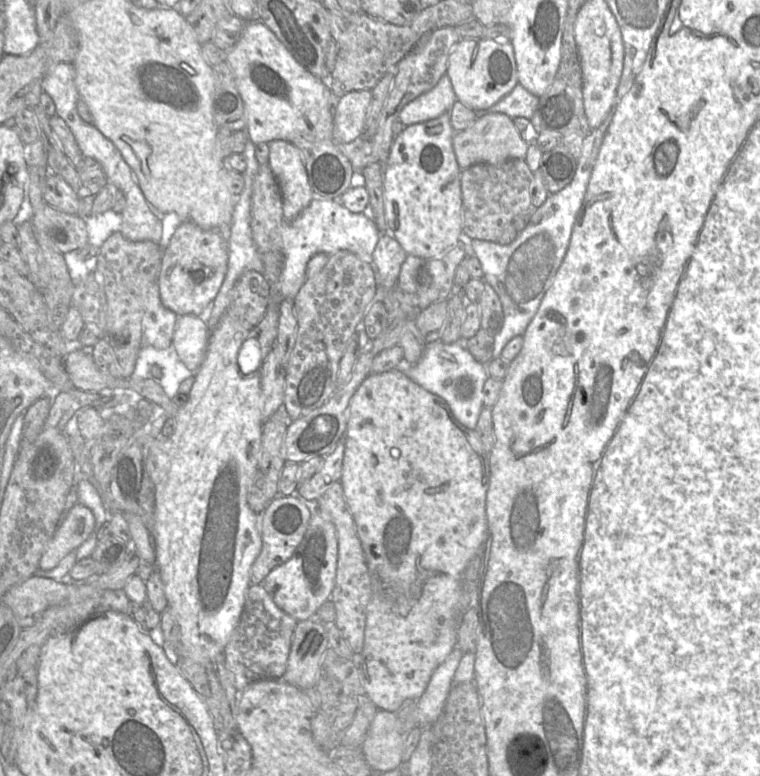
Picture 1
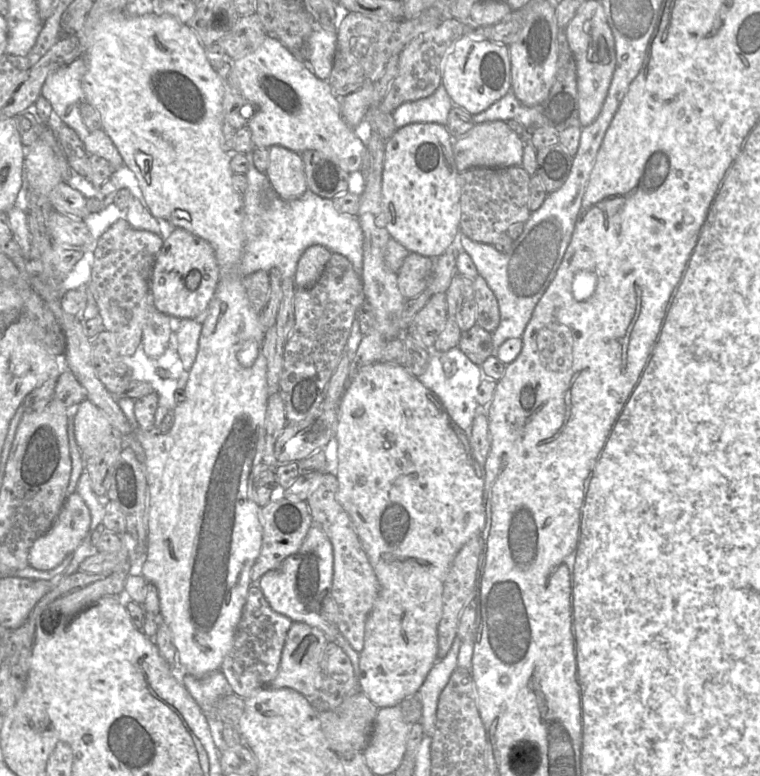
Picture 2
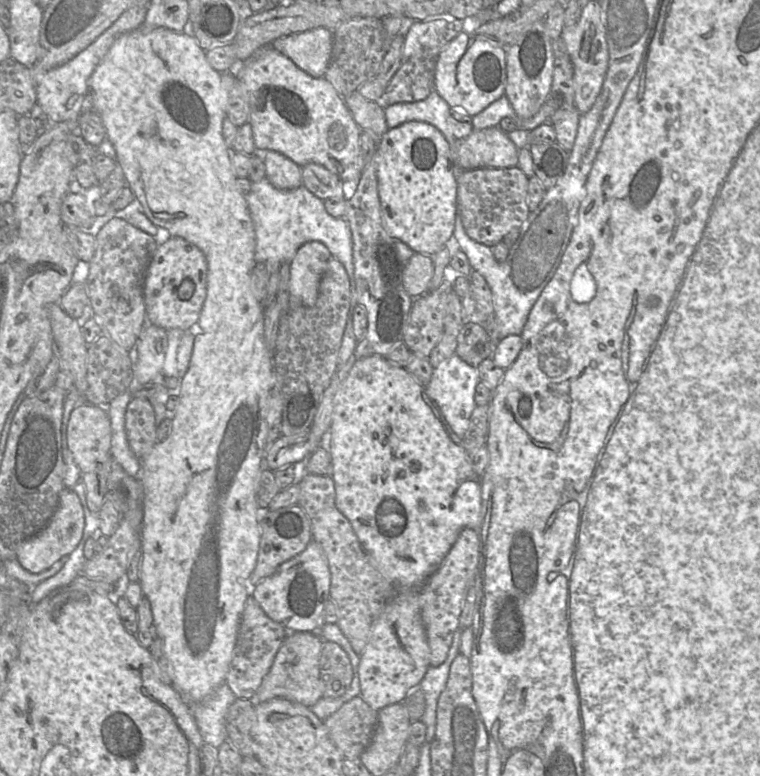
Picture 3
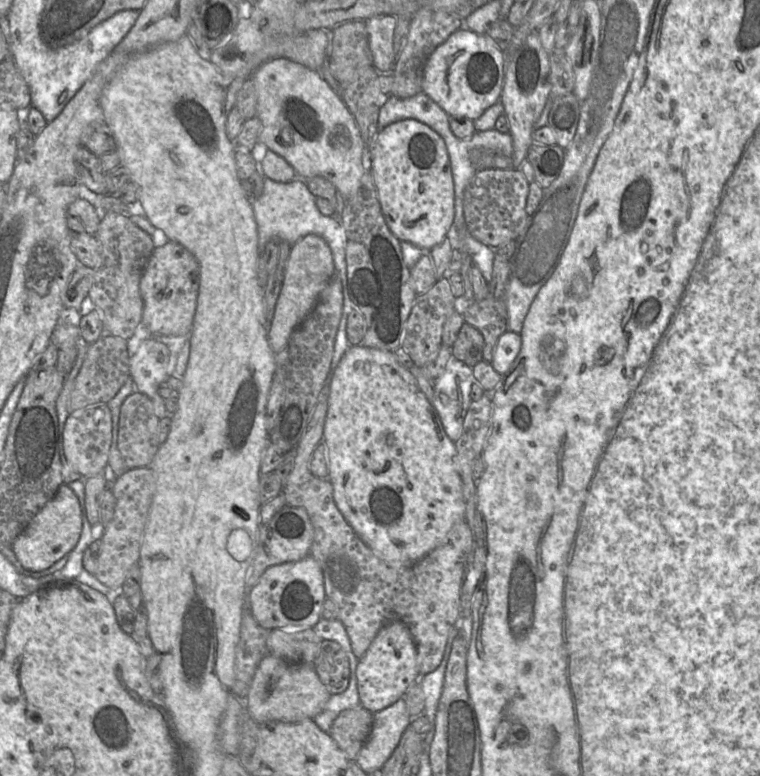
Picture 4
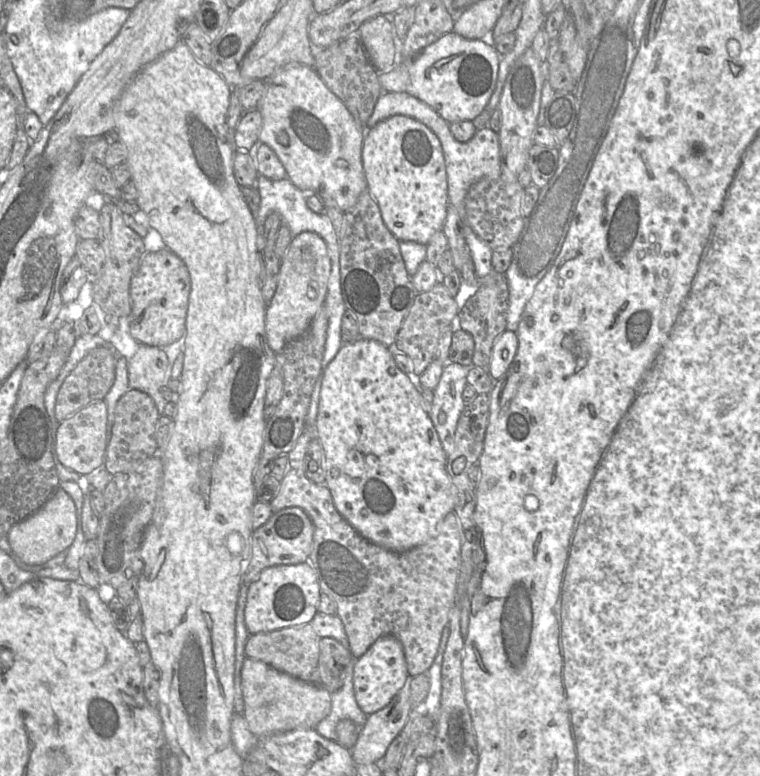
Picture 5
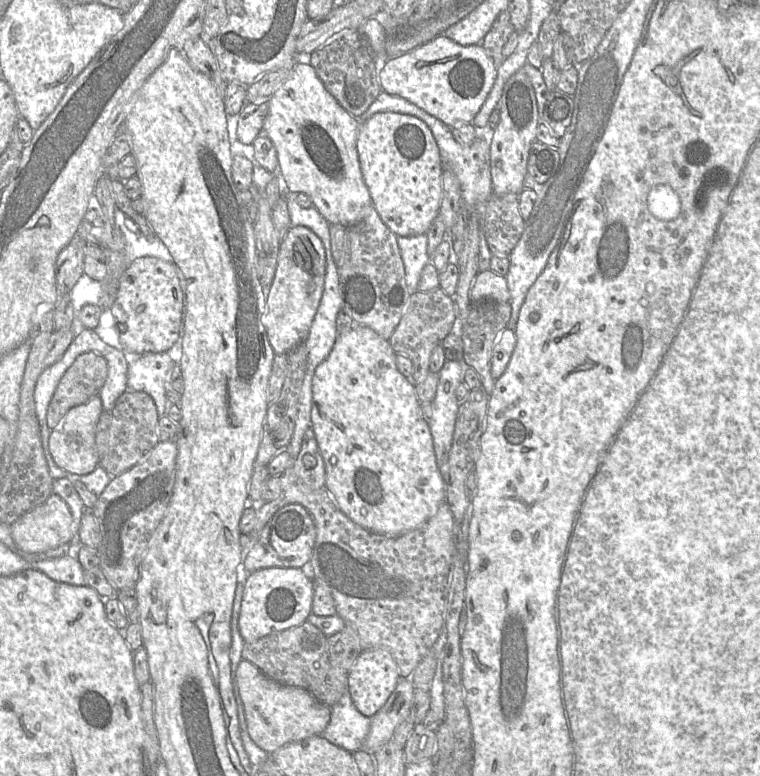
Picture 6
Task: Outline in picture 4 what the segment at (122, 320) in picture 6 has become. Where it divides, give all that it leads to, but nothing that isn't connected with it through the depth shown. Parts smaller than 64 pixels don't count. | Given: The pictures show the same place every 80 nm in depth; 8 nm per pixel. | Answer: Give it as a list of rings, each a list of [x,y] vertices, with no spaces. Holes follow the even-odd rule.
[[[169,240],[165,245],[155,248],[144,267],[139,284],[143,300],[142,328],[156,337],[189,333],[197,306],[199,282],[199,263],[184,246]]]

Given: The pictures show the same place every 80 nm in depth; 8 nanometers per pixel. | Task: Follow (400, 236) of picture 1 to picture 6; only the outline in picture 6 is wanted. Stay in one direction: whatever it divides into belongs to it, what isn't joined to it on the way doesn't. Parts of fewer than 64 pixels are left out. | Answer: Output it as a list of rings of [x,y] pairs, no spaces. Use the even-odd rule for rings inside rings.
[[[380,112],[360,125],[357,151],[363,180],[383,223],[397,236],[426,234],[439,215],[443,163],[436,140],[420,119]]]

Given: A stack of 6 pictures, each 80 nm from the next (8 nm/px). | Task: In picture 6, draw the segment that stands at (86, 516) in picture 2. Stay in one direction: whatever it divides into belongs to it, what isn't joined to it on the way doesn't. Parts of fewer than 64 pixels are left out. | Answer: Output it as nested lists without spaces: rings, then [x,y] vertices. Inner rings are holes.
[[[52,493],[45,502],[22,515],[11,525],[19,554],[42,553],[73,538],[72,514],[66,502]]]

